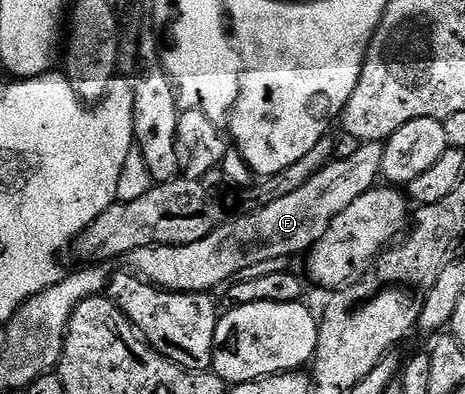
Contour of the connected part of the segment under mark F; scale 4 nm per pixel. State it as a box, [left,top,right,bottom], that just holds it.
[128,143,384,293]

